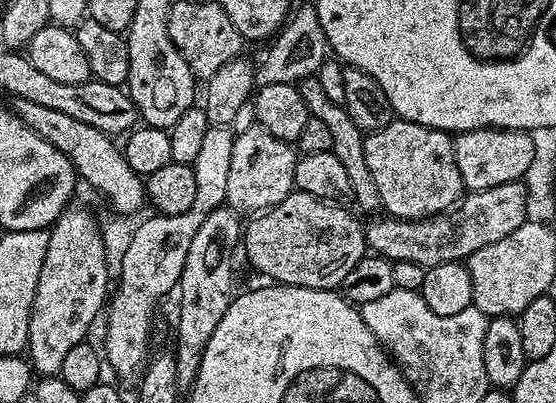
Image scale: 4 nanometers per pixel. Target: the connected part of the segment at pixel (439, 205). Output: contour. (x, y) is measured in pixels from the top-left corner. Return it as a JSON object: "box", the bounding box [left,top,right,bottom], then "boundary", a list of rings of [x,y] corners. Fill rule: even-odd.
{"box":[364,118,465,220],"boundary":[[[398,118],[392,119],[389,126],[364,135],[365,163],[369,165],[369,174],[377,184],[377,194],[382,211],[394,216],[396,220],[424,220],[426,216],[436,216],[450,212],[465,195],[461,170],[457,170],[455,161],[455,142],[448,133],[439,128],[426,128],[417,122]]]}

